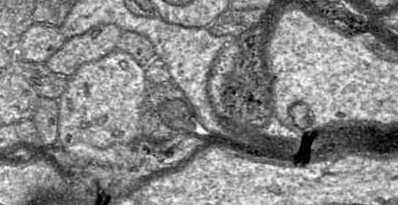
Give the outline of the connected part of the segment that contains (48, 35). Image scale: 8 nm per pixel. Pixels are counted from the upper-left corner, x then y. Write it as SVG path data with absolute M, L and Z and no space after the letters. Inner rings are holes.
M33 23L21 36L17 55L33 63L45 63L67 38L59 27Z

